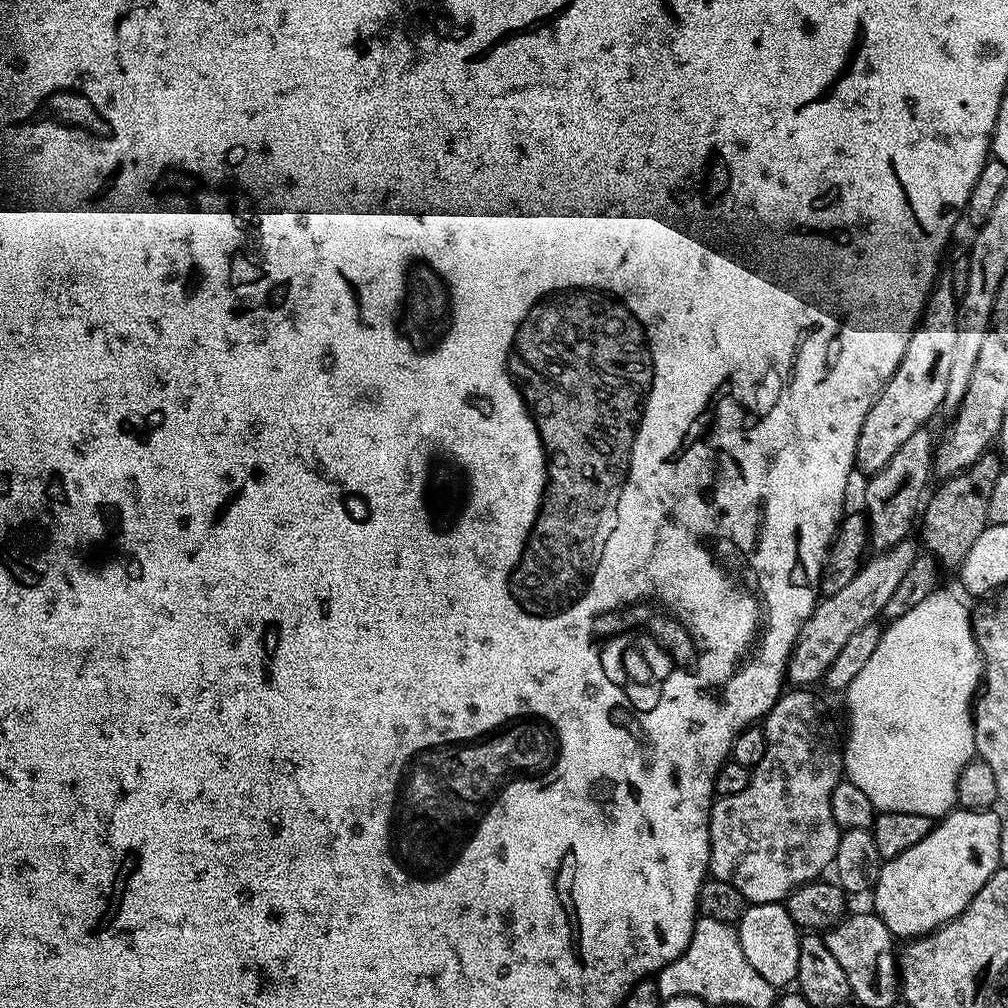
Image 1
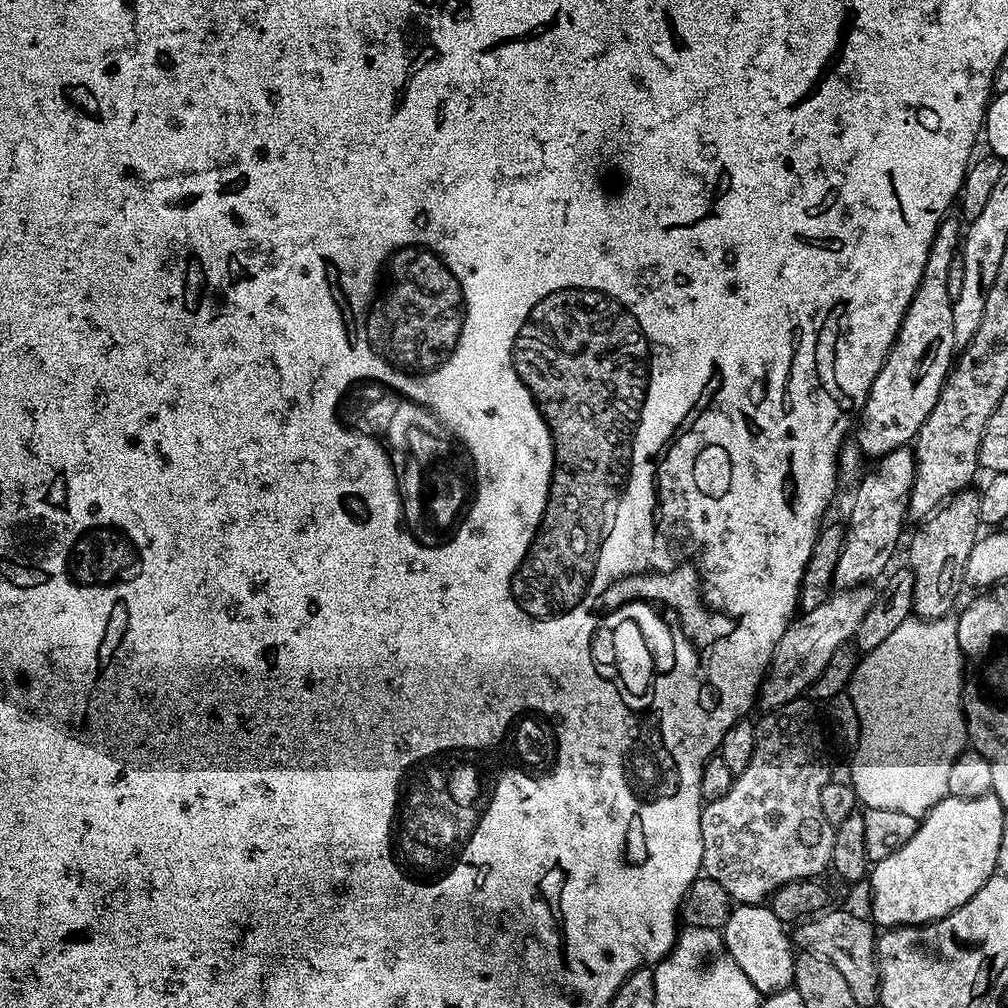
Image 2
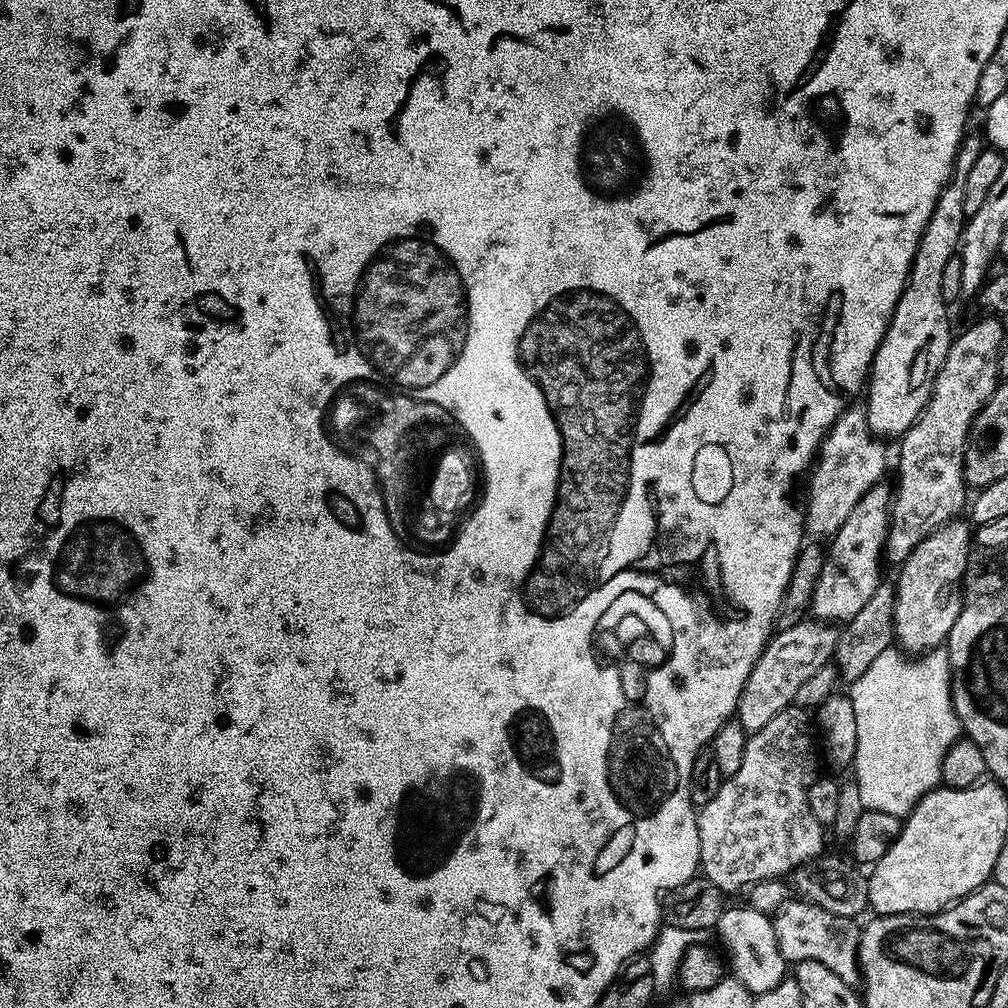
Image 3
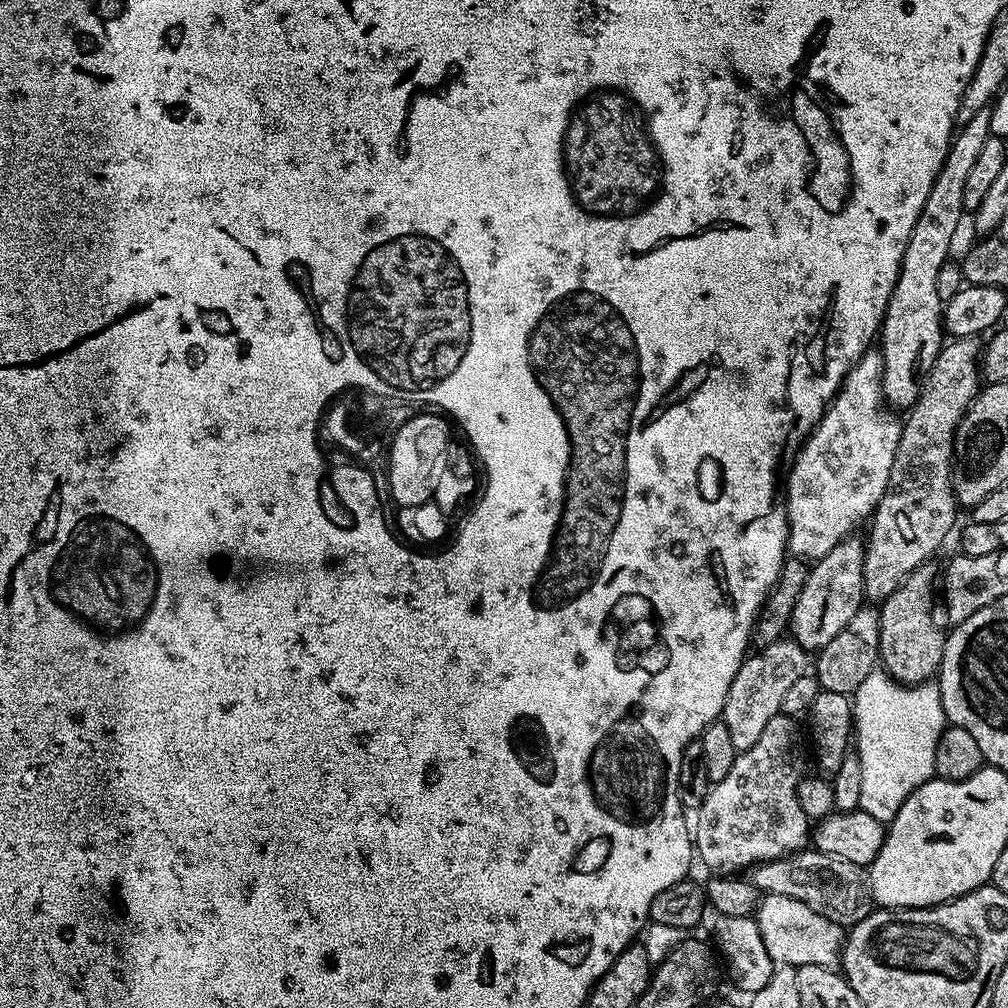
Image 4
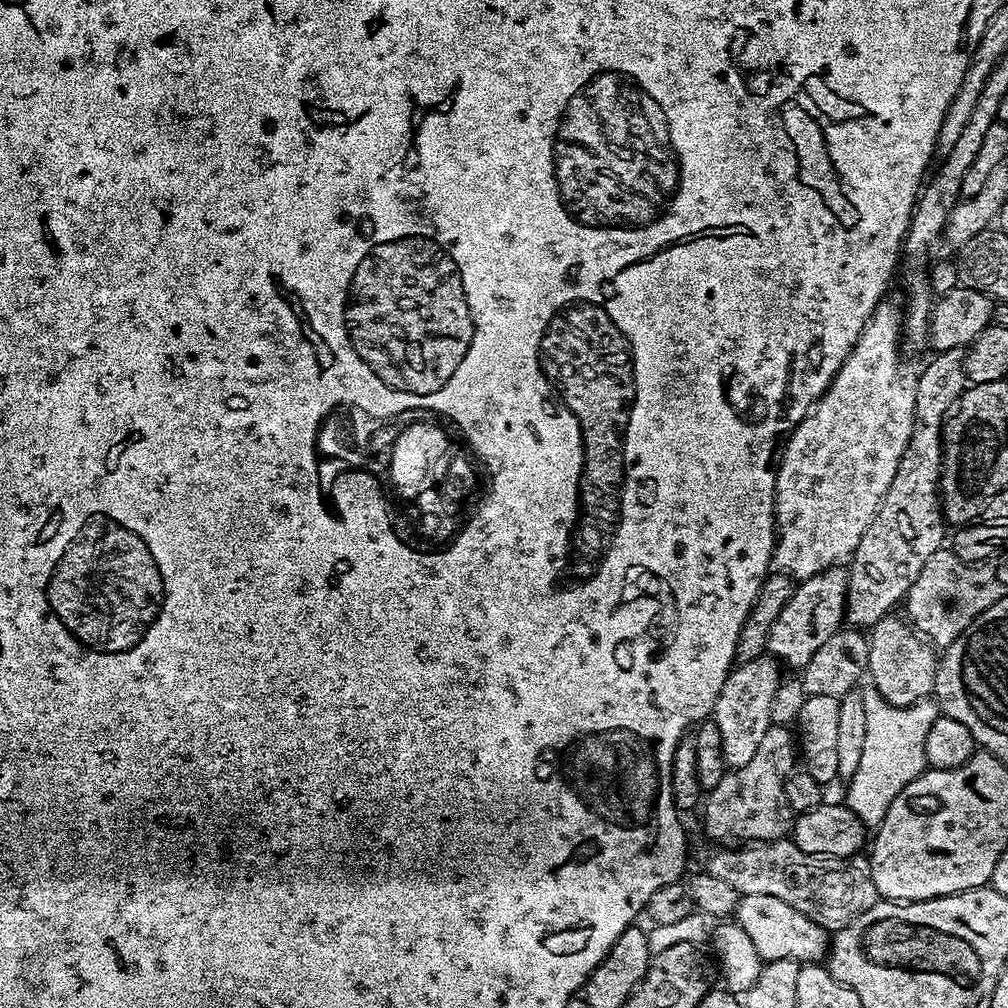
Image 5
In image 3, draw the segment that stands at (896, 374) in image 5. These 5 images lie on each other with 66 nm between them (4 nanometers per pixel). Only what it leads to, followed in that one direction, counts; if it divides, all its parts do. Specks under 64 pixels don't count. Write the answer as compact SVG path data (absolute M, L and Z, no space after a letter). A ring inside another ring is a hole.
M849 406L836 419L836 424L828 429L824 440L820 444L818 459L811 469L812 481L808 484L808 504L806 503L806 528L816 536L830 538L846 522L850 510L854 510L859 499L876 484L885 479L884 476L884 448L881 441L868 429L868 414L863 407Z

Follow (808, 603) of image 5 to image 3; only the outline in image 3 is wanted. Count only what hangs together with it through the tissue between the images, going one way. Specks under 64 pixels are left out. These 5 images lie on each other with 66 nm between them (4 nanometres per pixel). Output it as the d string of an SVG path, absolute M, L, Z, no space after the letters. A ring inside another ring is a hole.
M886 482L876 484L859 499L846 522L830 537L827 545L822 574L818 576L818 586L814 586L811 615L817 621L847 622L866 606L878 585L882 583L881 564L887 547L889 518L893 497L891 485Z

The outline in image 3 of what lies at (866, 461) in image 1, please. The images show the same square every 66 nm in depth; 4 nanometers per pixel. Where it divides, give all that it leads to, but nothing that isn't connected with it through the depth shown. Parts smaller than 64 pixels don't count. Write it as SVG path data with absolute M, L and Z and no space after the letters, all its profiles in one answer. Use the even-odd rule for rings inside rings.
M980 134L965 135L960 143L956 165L952 167L952 178L938 198L934 214L930 214L930 222L918 242L904 293L902 298L898 298L892 321L872 360L872 371L866 381L866 411L868 429L877 438L903 436L924 411L932 393L932 381L938 370L942 370L942 362L946 362L954 331L948 321L949 305L942 298L942 274L945 273L946 262L958 255L964 239L964 226L969 218L966 214L966 178L985 147L985 137Z

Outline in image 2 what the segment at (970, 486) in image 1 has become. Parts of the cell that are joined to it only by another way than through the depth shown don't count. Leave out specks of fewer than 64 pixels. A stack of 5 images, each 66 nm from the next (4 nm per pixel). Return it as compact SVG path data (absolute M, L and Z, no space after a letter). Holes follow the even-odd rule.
M965 490L945 500L931 516L919 525L908 544L908 564L912 567L910 578L914 582L912 611L917 617L938 620L949 615L956 604L952 591L965 579L966 562L970 562L970 550L974 550L982 532L978 502L980 493Z

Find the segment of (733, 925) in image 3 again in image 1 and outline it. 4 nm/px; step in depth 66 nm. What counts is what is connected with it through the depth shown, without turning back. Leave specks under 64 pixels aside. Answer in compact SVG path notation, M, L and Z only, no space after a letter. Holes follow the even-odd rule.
M762 903L745 907L743 915L737 921L736 929L747 961L762 978L777 988L791 985L795 981L798 972L800 930L783 903Z

